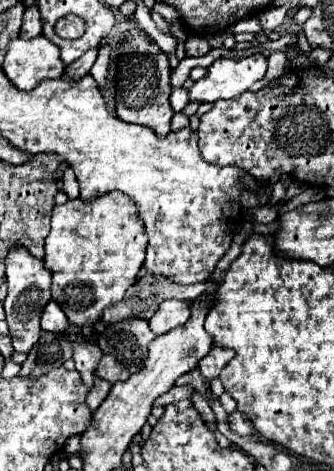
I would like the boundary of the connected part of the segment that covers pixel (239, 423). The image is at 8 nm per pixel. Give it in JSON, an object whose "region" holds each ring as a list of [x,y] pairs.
{"region":[[[234,410],[234,416],[228,416],[228,424],[230,424],[232,432],[236,432],[240,436],[250,436],[254,432],[250,420],[242,412],[238,412],[238,410]]]}

